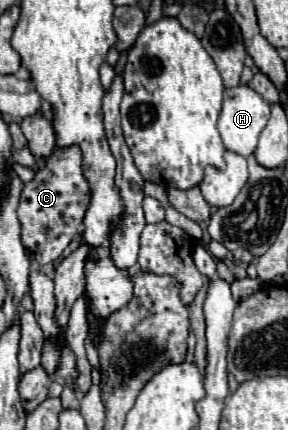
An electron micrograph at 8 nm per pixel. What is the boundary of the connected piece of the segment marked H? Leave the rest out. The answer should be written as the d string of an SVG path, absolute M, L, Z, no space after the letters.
M240 84L236 88L224 90L224 106L222 106L222 112L218 118L218 132L222 136L226 150L248 158L258 144L260 132L268 124L268 116L270 116L270 104L258 92L250 90L248 86Z

